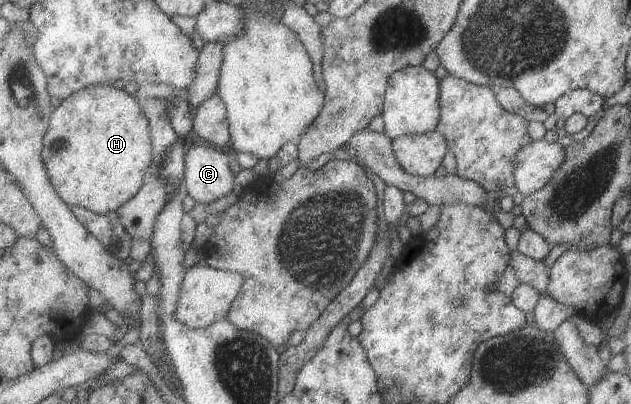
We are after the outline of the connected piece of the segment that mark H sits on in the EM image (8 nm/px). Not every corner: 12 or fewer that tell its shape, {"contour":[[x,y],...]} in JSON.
{"contour":[[112,83],[52,113],[42,155],[65,203],[98,214],[153,163],[143,103]]}

